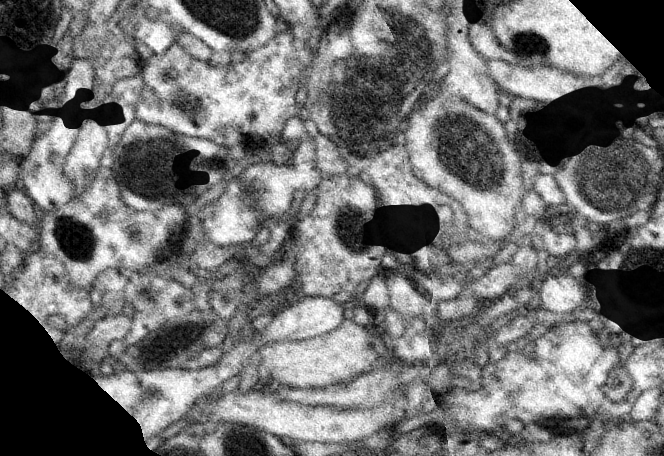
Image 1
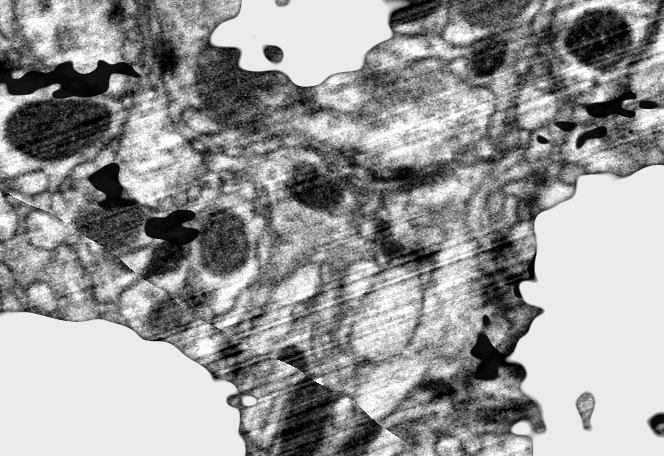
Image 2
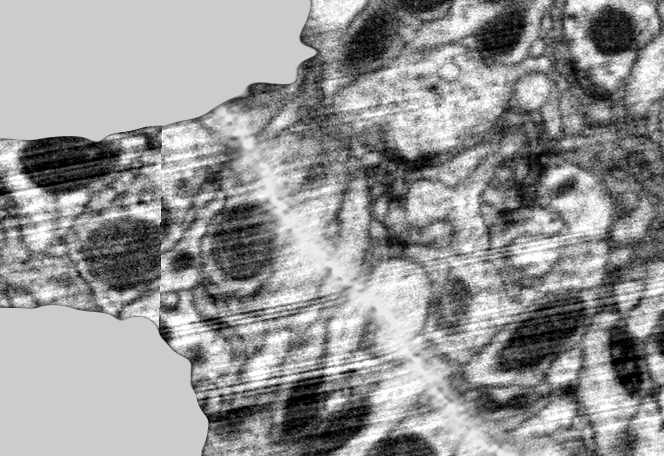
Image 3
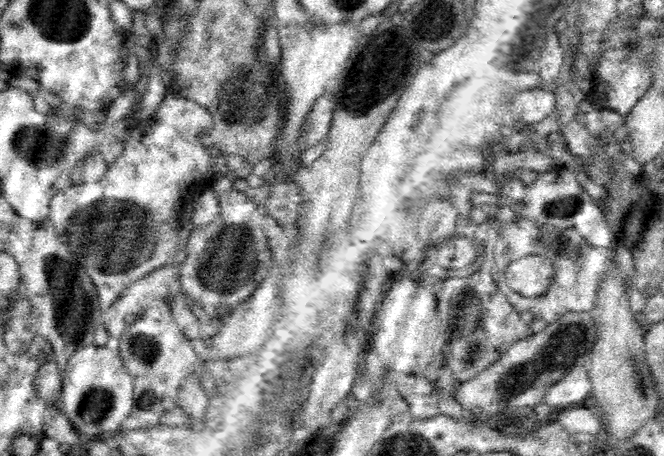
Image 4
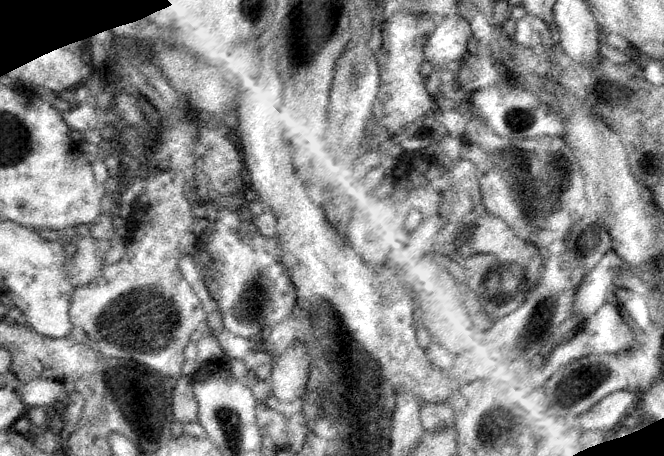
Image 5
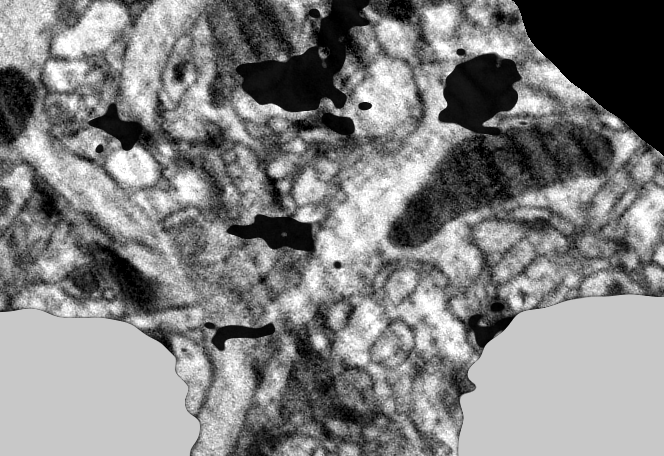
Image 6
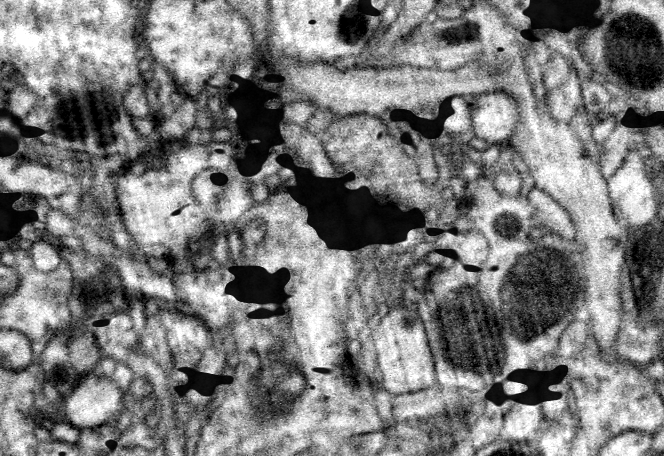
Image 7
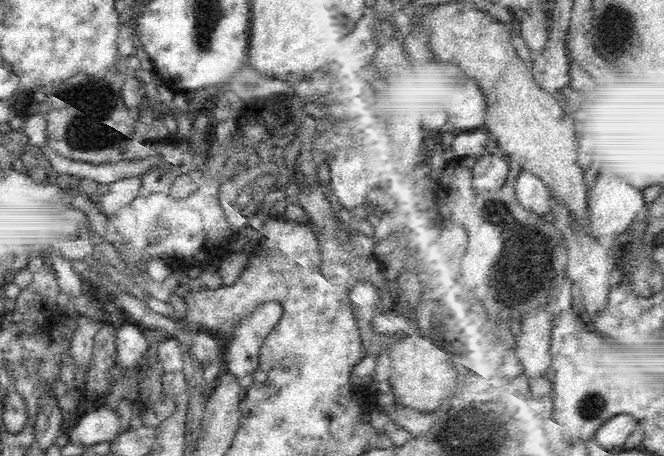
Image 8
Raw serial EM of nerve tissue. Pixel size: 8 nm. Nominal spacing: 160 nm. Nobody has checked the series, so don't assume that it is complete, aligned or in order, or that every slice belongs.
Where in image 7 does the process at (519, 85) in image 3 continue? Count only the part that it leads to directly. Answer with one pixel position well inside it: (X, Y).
(494, 115)

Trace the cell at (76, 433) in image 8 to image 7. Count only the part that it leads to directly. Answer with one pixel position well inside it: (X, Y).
(96, 400)

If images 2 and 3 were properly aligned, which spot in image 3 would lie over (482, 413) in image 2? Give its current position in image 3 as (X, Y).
(488, 399)

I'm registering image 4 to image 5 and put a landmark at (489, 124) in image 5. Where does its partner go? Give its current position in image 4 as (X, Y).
(526, 198)

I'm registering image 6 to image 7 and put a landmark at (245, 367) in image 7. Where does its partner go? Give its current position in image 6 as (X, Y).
(494, 206)

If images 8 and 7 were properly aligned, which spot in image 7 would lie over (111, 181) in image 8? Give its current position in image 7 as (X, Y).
(92, 164)

